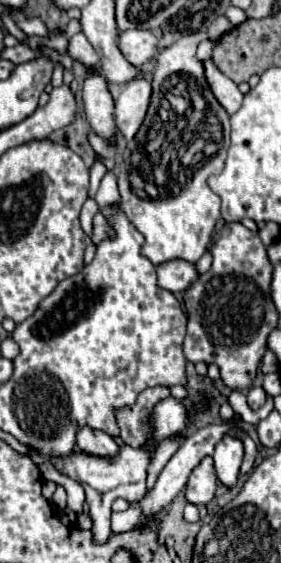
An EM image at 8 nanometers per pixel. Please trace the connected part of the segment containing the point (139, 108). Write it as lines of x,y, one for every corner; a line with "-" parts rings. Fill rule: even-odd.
135,79
129,81
115,99
117,129
123,133
127,141
133,139
133,135
141,127
147,113
149,97
151,97
151,83
147,79

